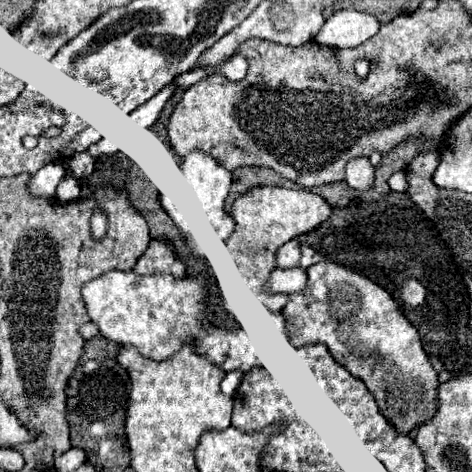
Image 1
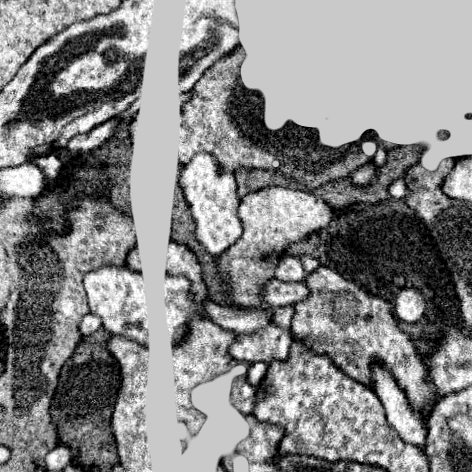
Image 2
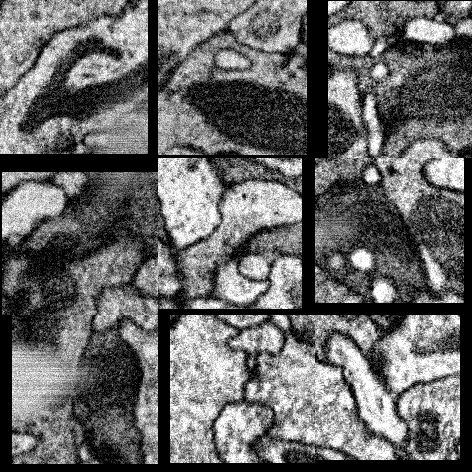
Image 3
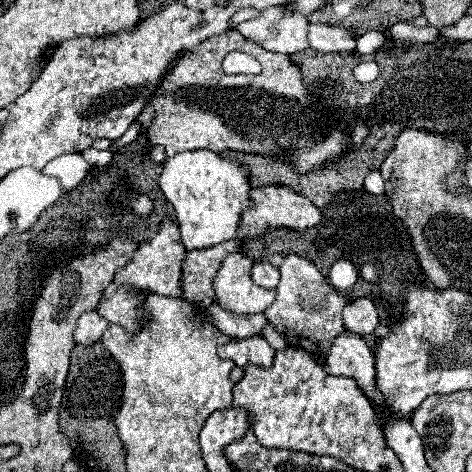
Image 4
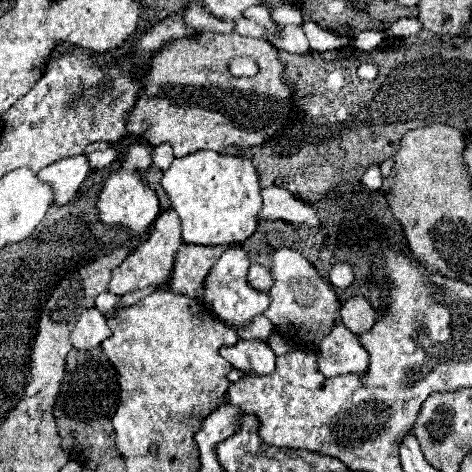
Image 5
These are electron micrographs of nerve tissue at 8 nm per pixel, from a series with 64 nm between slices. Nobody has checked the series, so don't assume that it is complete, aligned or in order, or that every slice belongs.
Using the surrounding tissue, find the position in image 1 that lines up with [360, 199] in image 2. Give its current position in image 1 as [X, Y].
[357, 193]

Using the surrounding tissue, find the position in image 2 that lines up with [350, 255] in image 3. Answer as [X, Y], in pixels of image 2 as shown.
[373, 267]

